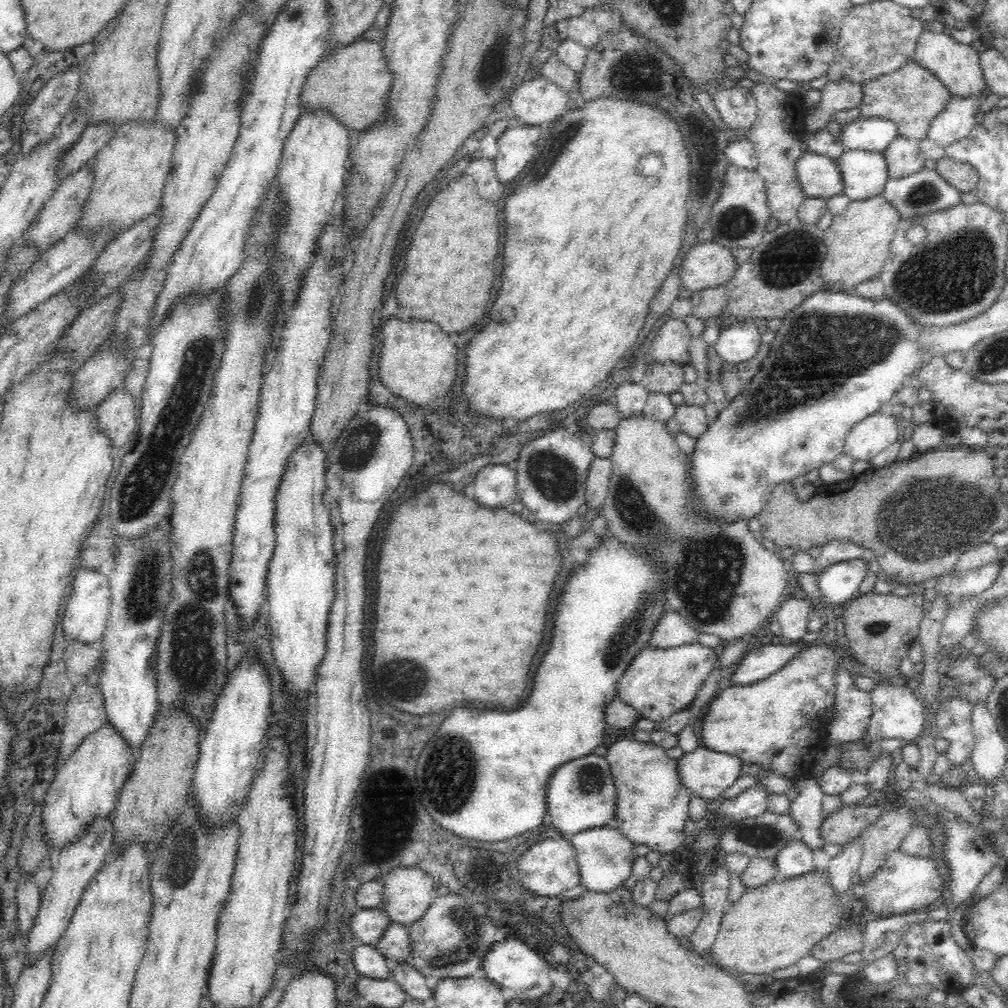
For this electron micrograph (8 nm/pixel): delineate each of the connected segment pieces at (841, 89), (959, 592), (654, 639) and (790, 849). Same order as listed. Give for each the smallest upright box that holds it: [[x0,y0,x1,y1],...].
[[804,80,864,131],[934,559,1002,602],[649,609,699,648],[774,840,814,882]]

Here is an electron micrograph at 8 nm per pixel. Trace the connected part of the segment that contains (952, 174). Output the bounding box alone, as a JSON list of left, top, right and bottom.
[935,156,980,193]

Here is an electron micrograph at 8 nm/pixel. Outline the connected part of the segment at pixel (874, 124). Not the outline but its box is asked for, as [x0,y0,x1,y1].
[837,117,898,152]

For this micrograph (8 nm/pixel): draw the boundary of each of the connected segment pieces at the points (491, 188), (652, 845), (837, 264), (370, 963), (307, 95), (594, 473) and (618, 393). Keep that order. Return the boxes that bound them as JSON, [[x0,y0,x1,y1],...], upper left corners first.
[[464,156,508,202],[606,738,693,854],[820,195,901,288],[353,944,393,980],[302,41,396,131],[582,457,612,512],[613,381,649,418]]

